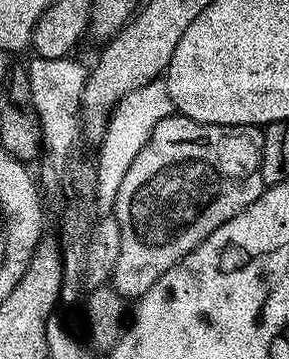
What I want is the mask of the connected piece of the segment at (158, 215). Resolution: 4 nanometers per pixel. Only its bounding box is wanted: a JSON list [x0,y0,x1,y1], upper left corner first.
[110,115,265,299]

